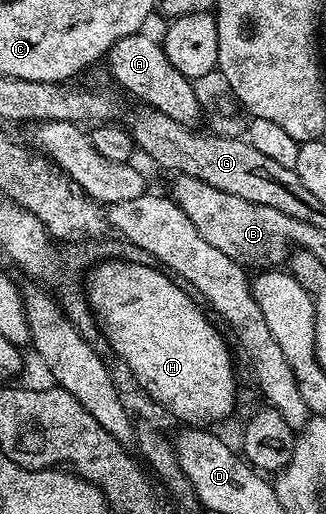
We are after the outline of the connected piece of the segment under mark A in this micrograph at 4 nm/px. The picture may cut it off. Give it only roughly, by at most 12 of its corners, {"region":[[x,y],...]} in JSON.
{"region":[[140,32],[113,44],[111,74],[145,106],[196,125],[194,81]]}

